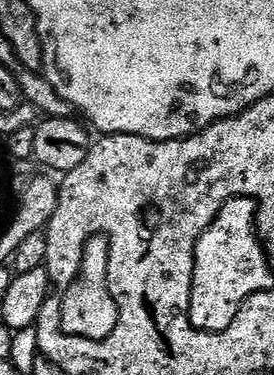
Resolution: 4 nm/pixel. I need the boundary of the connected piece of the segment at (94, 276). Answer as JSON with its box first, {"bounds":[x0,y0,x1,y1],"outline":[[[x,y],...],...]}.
{"bounds":[61,234,119,341],"outline":[[[104,234],[89,237],[84,247],[79,275],[62,296],[61,329],[69,336],[100,341],[108,337],[119,323],[119,307],[107,283],[109,260],[110,240]]]}

